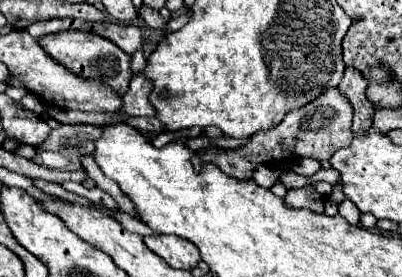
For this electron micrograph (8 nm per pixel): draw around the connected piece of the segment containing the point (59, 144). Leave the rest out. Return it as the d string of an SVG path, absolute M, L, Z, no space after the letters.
M65 123L57 129L51 129L43 145L35 145L35 161L47 169L59 171L79 171L81 159L95 153L95 141L103 125L89 123Z

